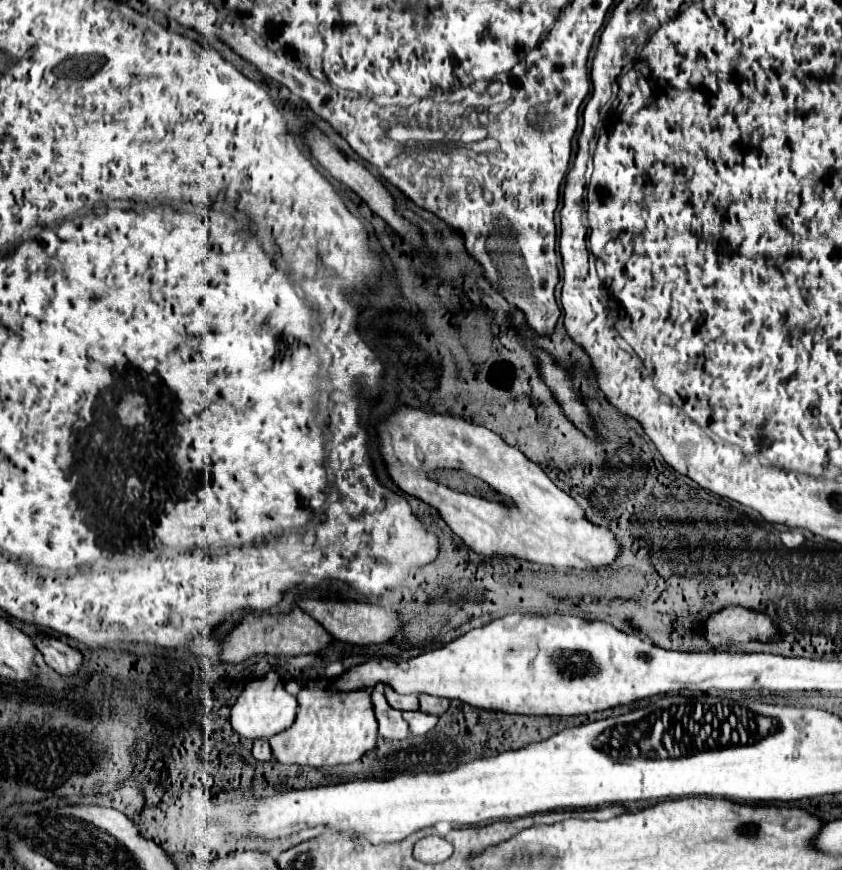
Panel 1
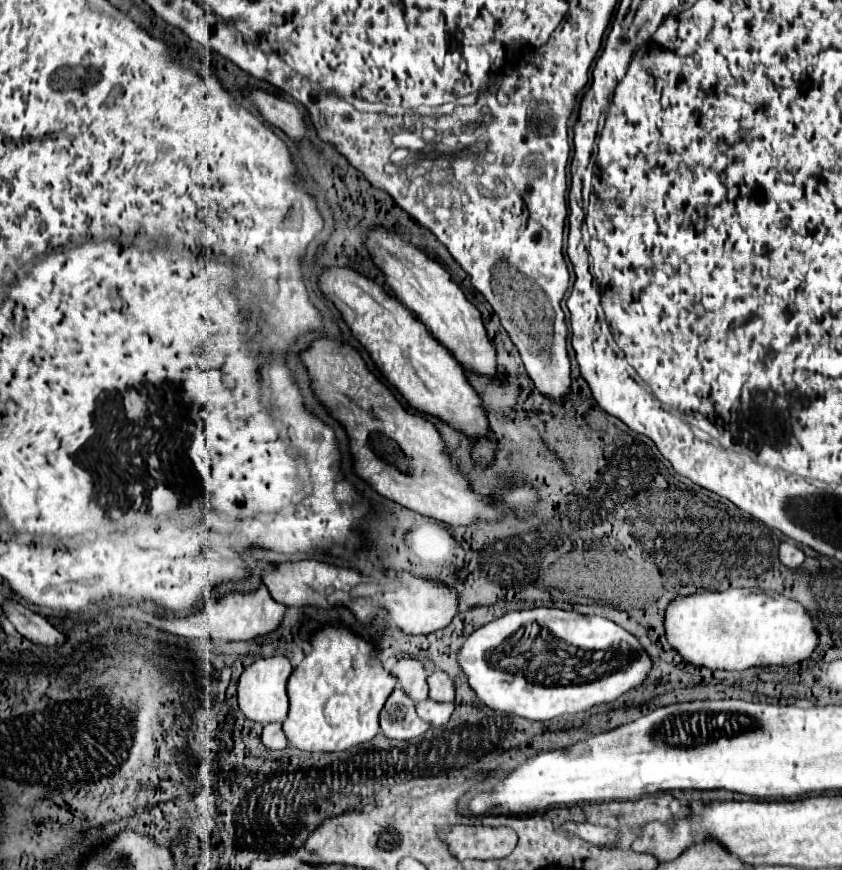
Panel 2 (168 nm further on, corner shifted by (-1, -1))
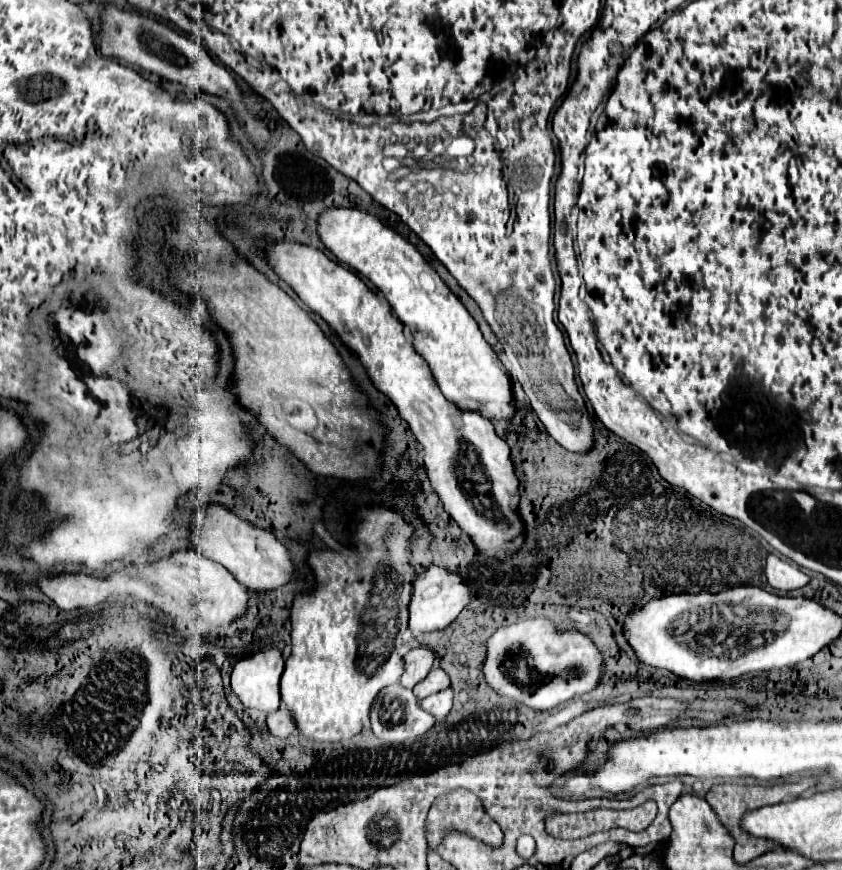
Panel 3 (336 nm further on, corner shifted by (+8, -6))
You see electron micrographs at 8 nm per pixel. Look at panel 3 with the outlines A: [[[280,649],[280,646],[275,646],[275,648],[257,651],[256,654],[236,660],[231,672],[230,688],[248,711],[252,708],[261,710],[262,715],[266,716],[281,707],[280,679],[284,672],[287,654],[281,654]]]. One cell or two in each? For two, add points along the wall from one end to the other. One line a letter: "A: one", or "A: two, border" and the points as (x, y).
A: one

